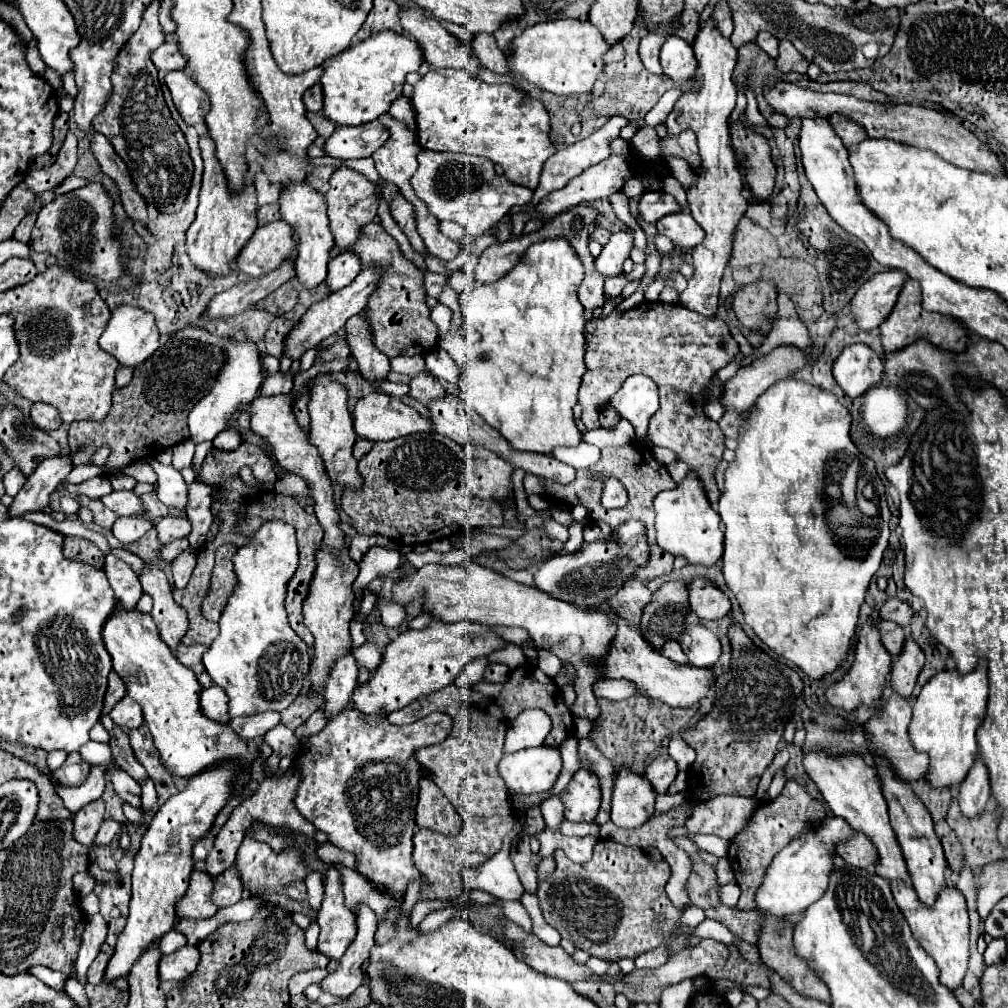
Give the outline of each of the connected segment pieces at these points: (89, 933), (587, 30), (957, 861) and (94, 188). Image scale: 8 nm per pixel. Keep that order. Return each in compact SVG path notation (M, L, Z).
M95 914L89 918L85 932L83 932L83 940L81 940L81 948L79 948L79 956L76 960L77 981L85 986L87 984L87 966L95 960L95 956L101 950L101 944L105 942L107 936L107 924L103 920L101 914Z
M559 18L545 24L535 24L523 30L523 36L513 40L513 56L509 60L511 72L519 72L527 82L537 84L559 96L577 96L589 92L605 70L605 52L611 44L589 20Z
M949 832L947 836L941 838L941 844L943 844L943 852L945 852L949 868L955 874L959 874L965 868L965 856L963 856L963 848L961 848L961 844L957 840L957 834Z
M87 184L69 194L55 196L37 214L29 246L37 252L49 252L59 262L69 266L81 276L97 276L105 282L119 280L125 274L119 246L121 240L115 236L111 198L101 184Z

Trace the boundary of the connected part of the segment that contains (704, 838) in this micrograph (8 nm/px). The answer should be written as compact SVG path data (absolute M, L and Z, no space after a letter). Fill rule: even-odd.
M697 834L690 836L693 843L702 851L716 855L718 858L727 857L729 842L714 835Z

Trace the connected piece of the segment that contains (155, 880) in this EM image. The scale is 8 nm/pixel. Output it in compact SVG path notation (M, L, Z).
M221 764L213 770L205 770L193 776L187 788L175 796L171 796L151 820L147 828L141 848L135 854L133 868L133 896L129 904L127 926L119 936L117 948L109 960L105 972L105 984L111 984L113 978L127 976L133 962L145 946L151 946L163 934L167 934L175 924L175 904L185 896L189 886L189 876L193 872L193 844L201 840L213 826L215 816L231 798L233 778L237 776L235 764Z

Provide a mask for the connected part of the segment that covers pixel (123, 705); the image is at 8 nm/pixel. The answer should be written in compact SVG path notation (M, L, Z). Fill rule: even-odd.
M125 696L121 702L117 702L117 706L111 710L111 718L125 732L131 728L139 728L143 724L141 706L137 702L133 702L129 696Z

